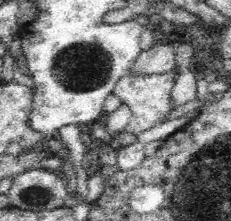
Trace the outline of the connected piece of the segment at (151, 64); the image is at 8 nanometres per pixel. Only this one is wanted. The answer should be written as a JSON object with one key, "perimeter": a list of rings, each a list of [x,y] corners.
{"perimeter":[[[154,42],[150,50],[144,50],[128,72],[136,77],[164,75],[177,68],[176,50],[173,44]]]}

